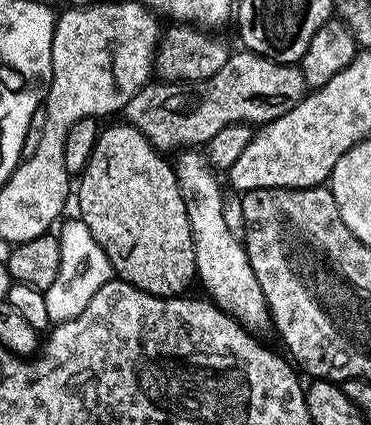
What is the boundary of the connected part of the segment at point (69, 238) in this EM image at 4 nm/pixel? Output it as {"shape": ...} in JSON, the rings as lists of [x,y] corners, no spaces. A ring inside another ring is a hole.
{"shape":[[[79,218],[67,220],[60,225],[62,228],[61,232],[59,231],[62,252],[59,272],[55,277],[55,282],[52,282],[50,288],[44,291],[47,298],[47,314],[53,322],[70,320],[83,314],[87,302],[95,298],[95,290],[99,290],[99,286],[106,284],[114,275],[107,254],[101,249],[99,242],[95,242],[91,230],[87,230],[87,226]]]}

